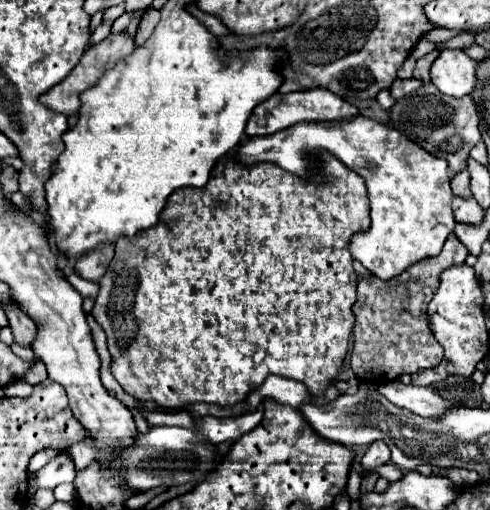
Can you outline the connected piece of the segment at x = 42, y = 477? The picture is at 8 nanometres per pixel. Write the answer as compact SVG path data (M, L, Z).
M60 453L46 467L42 467L30 481L36 485L36 489L54 489L60 483L72 483L74 477L76 471L74 471L74 463L70 461L70 455Z

